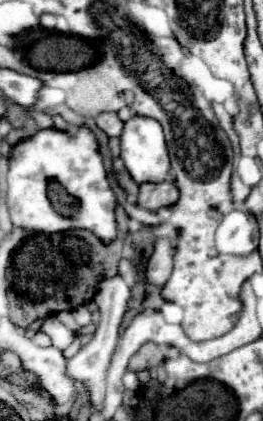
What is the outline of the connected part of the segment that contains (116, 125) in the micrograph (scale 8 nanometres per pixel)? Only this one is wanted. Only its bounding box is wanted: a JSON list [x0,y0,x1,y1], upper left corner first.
[95,113,123,137]

